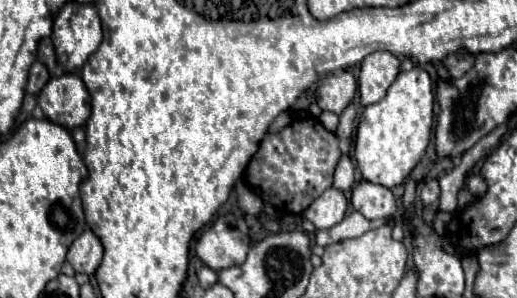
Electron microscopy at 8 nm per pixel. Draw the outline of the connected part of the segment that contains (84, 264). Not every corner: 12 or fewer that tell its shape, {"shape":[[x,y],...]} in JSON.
{"shape":[[87,229],[67,253],[77,273],[93,275],[103,259],[99,237]]}

